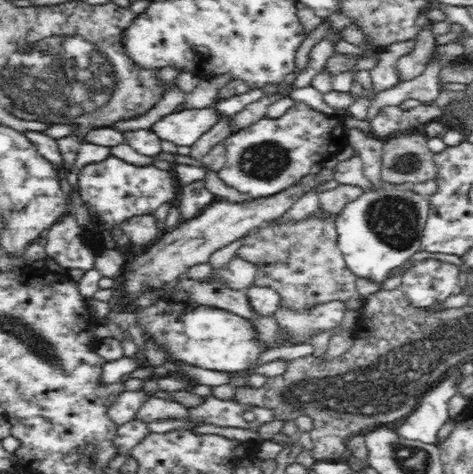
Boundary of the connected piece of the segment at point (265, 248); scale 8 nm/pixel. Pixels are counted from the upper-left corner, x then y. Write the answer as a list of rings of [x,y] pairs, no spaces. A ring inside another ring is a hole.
[[[321,208],[298,220],[284,215],[246,235],[235,256],[258,265],[253,284],[277,290],[286,307],[310,308],[310,305],[337,301],[347,310],[356,310],[361,308],[364,298],[357,292],[356,277],[338,248],[335,218]]]

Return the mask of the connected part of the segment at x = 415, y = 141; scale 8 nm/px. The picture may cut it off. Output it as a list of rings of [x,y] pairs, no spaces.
[[[418,130],[388,137],[382,150],[382,182],[418,184],[434,179],[437,168],[434,154],[428,149],[428,140],[428,136]]]

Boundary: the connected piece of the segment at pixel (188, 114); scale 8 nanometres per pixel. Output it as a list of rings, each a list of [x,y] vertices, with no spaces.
[[[179,108],[165,115],[150,128],[162,140],[177,146],[192,147],[219,116],[210,108]]]

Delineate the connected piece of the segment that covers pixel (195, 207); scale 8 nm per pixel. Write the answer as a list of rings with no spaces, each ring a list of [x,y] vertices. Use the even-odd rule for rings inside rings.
[[[204,179],[194,180],[180,188],[180,198],[177,208],[182,220],[198,216],[201,210],[216,200],[214,193],[206,187]]]

